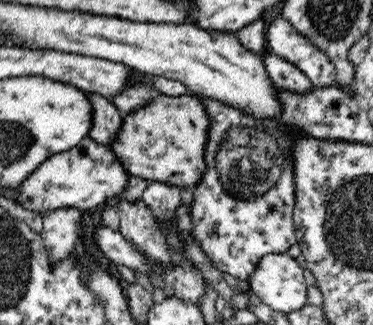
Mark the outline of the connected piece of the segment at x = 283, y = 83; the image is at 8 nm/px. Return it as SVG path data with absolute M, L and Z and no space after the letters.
M273 52L262 55L262 58L264 58L264 66L268 70L268 76L277 88L292 93L306 93L306 91L310 91L310 87L315 87L300 68Z

